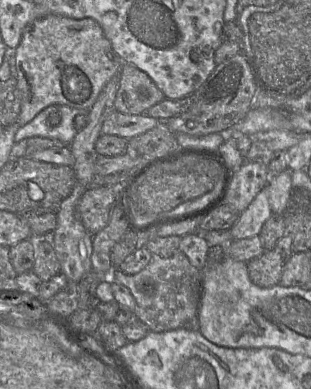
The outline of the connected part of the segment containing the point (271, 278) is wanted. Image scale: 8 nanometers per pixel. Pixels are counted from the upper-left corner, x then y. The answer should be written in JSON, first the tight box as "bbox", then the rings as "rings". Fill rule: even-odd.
{"bbox":[247,249,285,288],"rings":[[[275,249],[264,251],[259,257],[247,263],[250,280],[263,288],[277,285],[285,261]]]}

